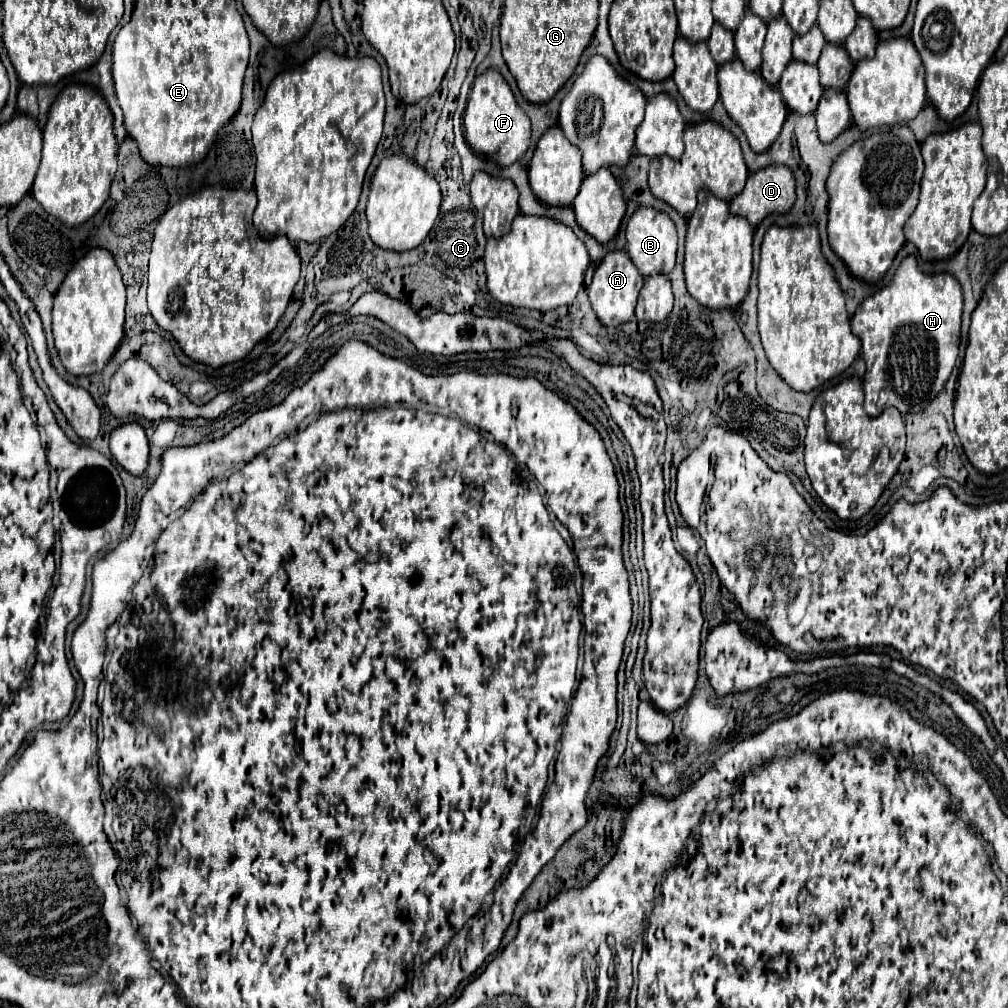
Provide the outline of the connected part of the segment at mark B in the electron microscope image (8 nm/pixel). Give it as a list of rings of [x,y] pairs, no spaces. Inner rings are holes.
[[[638,208],[634,216],[628,220],[626,240],[628,240],[626,252],[644,278],[652,274],[670,274],[674,270],[678,236],[676,236],[676,226],[672,224],[672,220],[668,220],[664,212],[658,212],[654,208]]]

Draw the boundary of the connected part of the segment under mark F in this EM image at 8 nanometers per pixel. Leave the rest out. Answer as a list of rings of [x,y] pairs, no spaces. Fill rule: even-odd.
[[[490,68],[480,74],[468,94],[468,104],[464,110],[464,136],[476,154],[494,160],[500,168],[506,168],[520,160],[530,146],[530,118],[516,104],[516,98],[504,80],[504,76]]]

